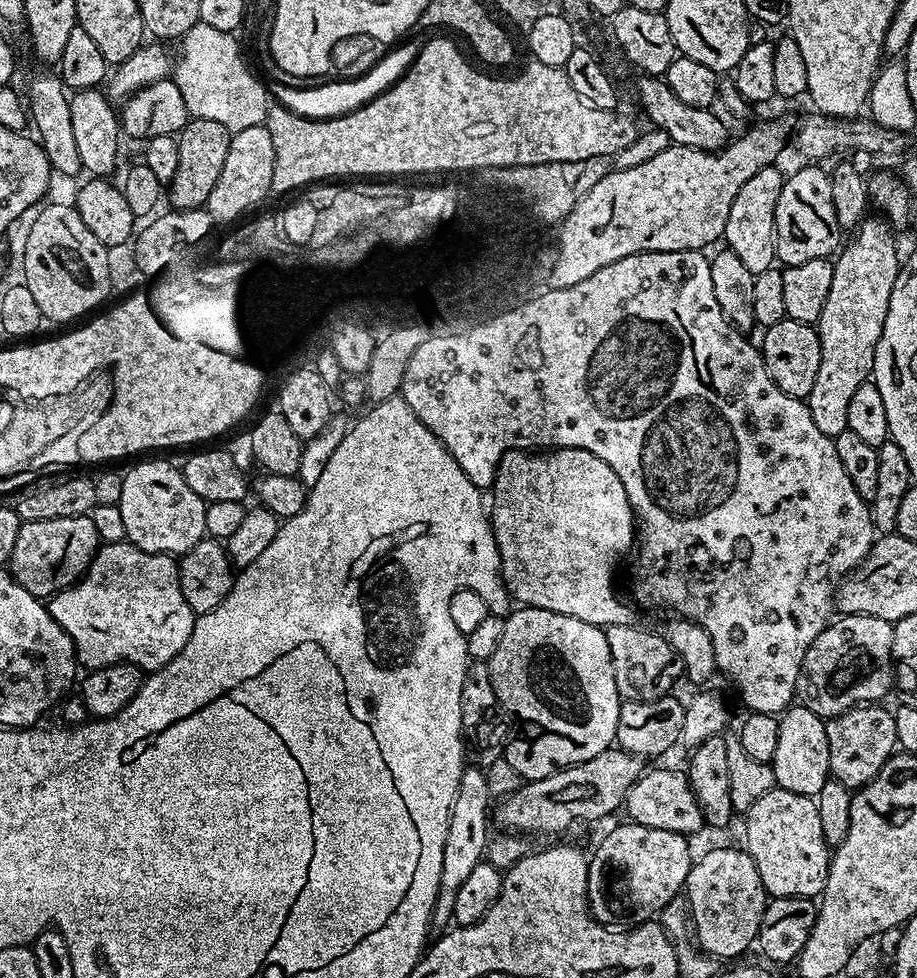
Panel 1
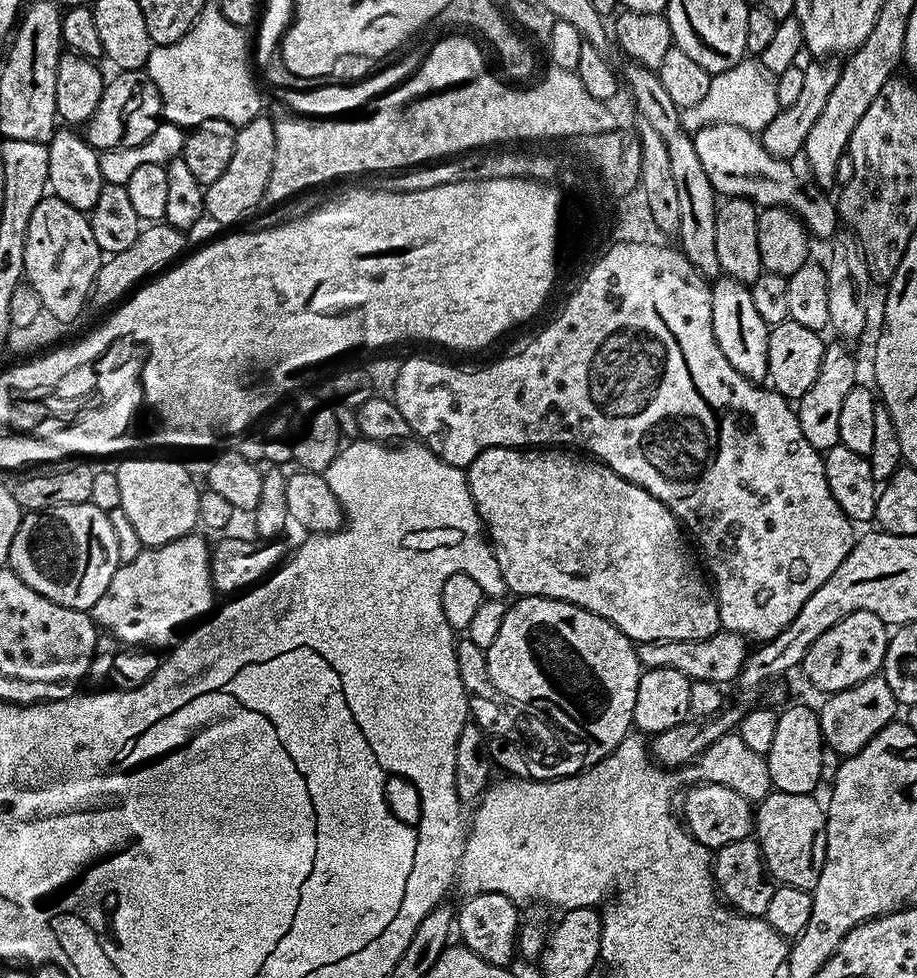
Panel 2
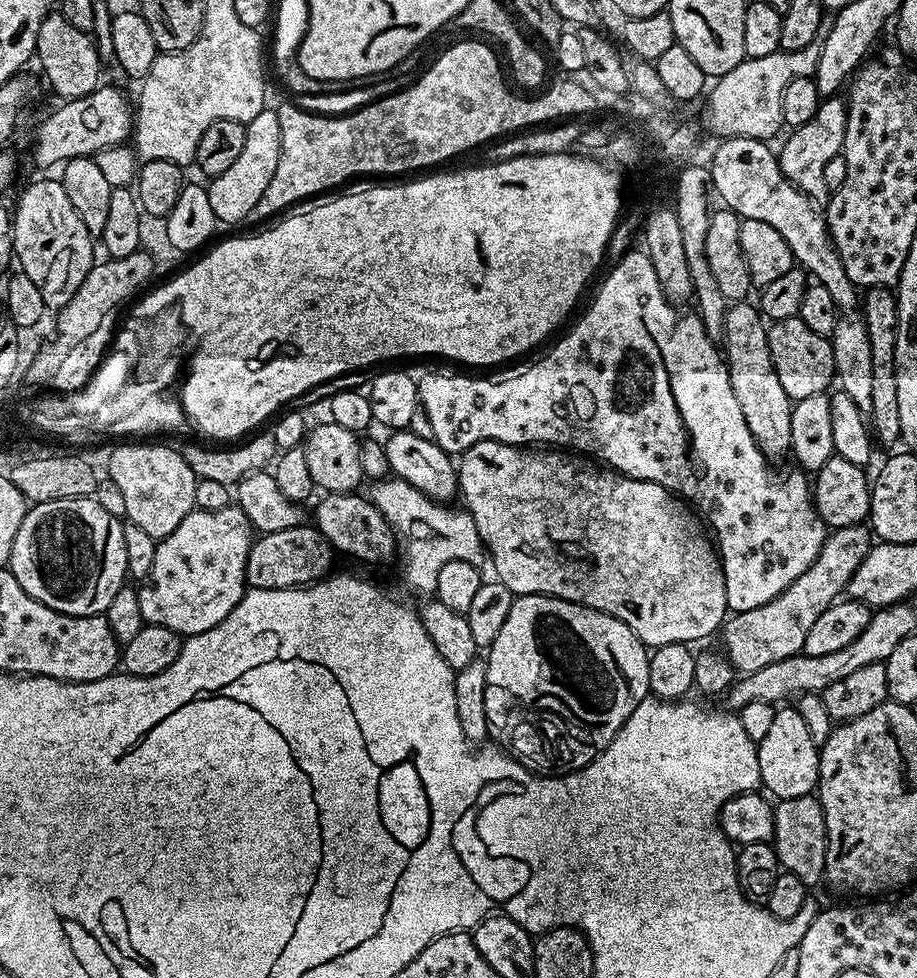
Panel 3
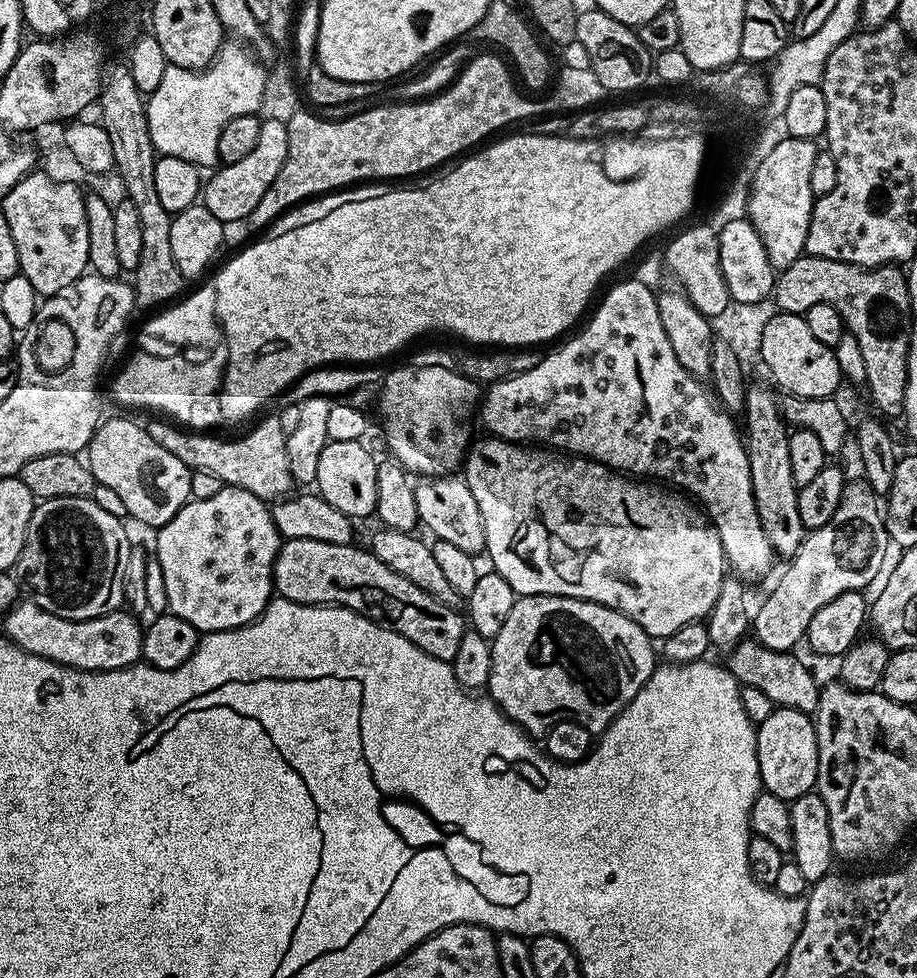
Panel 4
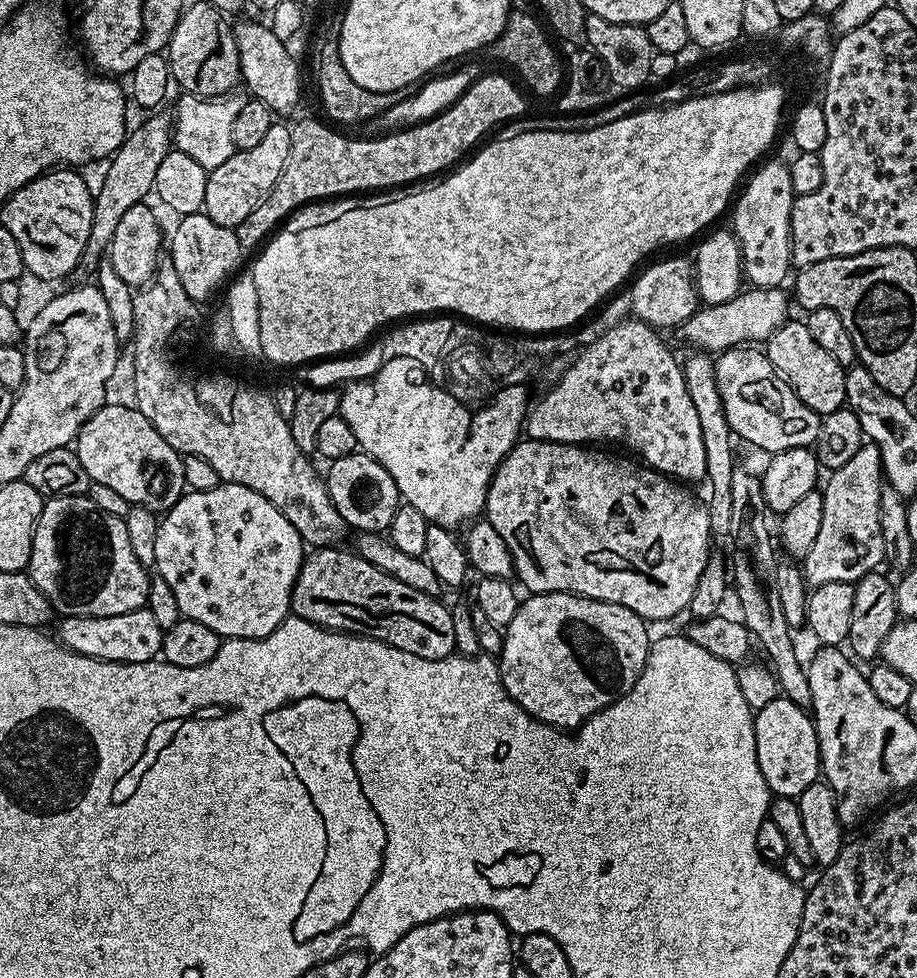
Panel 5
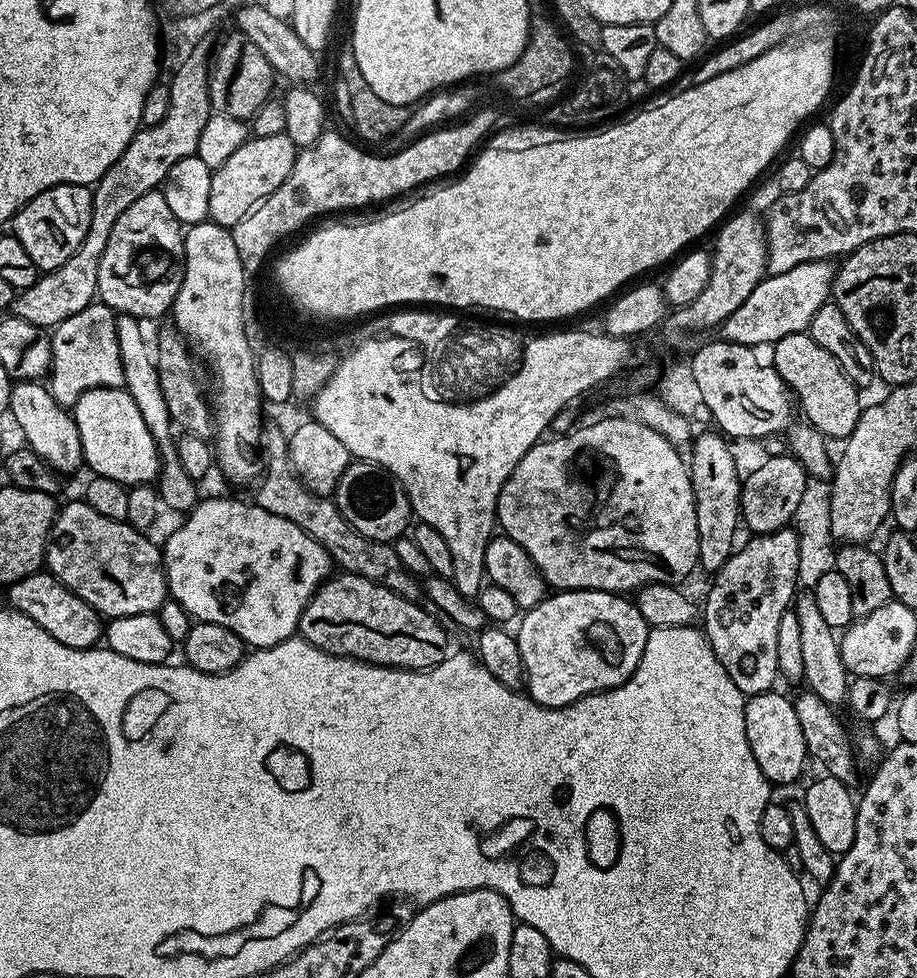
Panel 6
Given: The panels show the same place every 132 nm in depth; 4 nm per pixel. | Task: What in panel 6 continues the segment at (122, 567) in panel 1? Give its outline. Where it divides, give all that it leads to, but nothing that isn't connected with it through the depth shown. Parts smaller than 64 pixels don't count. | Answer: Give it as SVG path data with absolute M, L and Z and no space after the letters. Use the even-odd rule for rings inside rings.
M212 496L209 500L201 499L196 507L185 516L188 517L169 534L168 541L163 541L162 544L164 573L168 579L169 597L179 603L193 621L214 622L218 626L226 626L230 630L234 630L234 634L238 634L238 638L242 638L245 645L251 646L253 649L269 648L297 635L302 610L306 610L310 598L333 571L334 565L332 559L326 554L326 550L322 546L318 546L318 542L314 542L314 538L310 538L310 534L306 534L301 528L294 526L294 522L286 522L286 518L278 518L278 514L270 514L266 510L262 510L255 502L247 504L244 500L231 500L228 496Z

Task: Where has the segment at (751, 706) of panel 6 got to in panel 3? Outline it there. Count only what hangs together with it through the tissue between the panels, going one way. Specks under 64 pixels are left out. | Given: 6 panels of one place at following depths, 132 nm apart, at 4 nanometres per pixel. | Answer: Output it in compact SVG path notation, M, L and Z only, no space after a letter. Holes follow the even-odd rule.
M777 707L774 723L770 725L766 738L759 740L756 753L758 754L760 783L765 789L769 788L767 791L777 801L807 796L819 785L820 750L814 738L810 738L808 723L795 707Z

